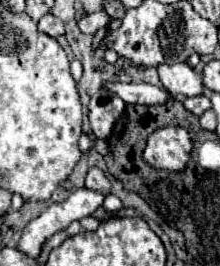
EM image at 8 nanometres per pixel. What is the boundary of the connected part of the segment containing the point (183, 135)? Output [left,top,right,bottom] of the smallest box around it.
[144,127,192,171]

